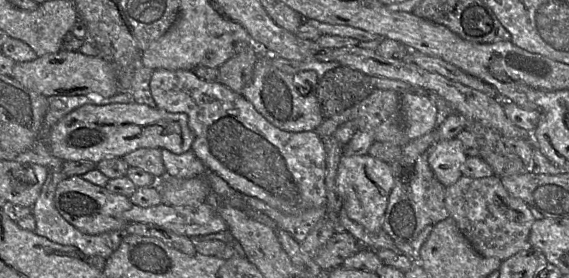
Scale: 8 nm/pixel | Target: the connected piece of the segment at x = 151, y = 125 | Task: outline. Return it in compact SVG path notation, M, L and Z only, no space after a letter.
M129 103L85 104L71 111L49 131L48 147L63 161L89 160L98 163L106 158L123 157L139 148L167 149L174 154L189 151L194 134L184 113L170 113L157 107Z

